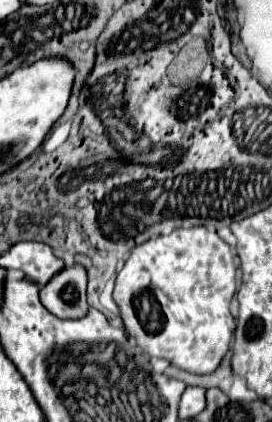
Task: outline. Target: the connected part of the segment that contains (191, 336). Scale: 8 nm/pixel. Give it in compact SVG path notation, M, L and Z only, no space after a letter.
M185 223L185 227L179 227L169 235L151 237L131 251L123 269L117 273L113 299L119 307L127 335L133 337L149 357L167 359L171 365L189 373L211 373L229 351L231 333L235 331L235 321L229 313L229 301L237 291L235 275L237 267L229 245L205 225L187 227Z

